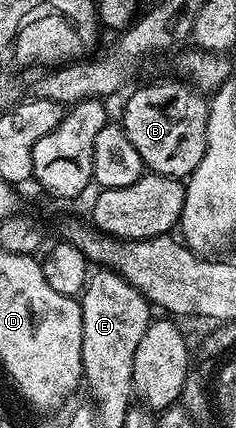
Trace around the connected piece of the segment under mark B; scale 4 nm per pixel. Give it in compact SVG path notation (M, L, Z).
M177 80L142 85L124 104L122 127L149 173L187 178L206 154L208 100L195 87Z

